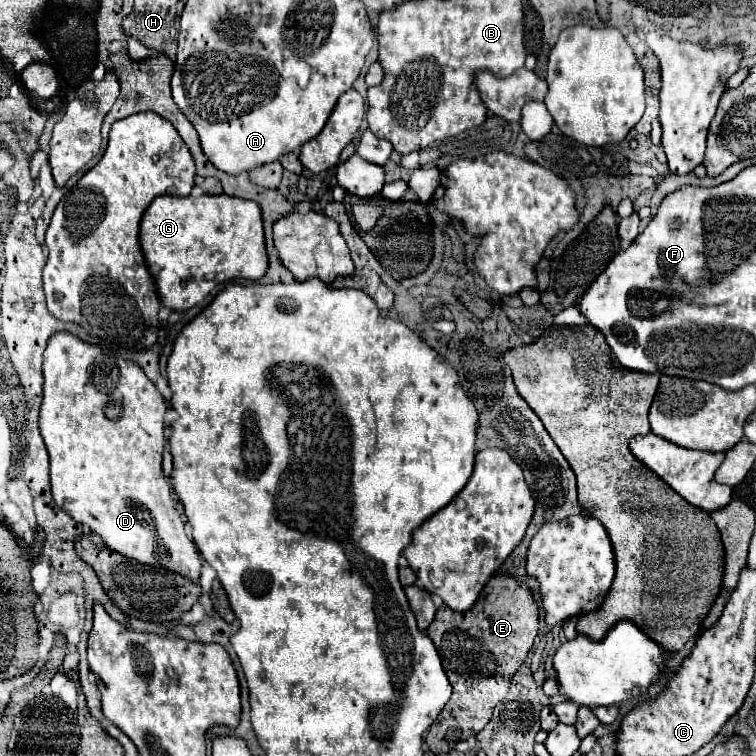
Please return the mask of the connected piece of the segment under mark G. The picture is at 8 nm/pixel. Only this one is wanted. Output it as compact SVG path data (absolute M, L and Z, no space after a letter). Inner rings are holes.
M226 194L156 197L156 200L146 208L144 218L140 222L140 248L142 248L146 266L156 282L156 292L160 294L162 306L174 312L190 310L192 306L202 302L214 286L226 280L236 280L236 278L260 280L268 266L260 206L252 200L232 198Z

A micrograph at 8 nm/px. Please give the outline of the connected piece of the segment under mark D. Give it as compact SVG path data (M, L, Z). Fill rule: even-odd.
M56 332L44 352L42 362L44 394L40 406L40 434L50 454L50 484L54 502L64 508L78 524L88 526L104 544L118 554L140 564L160 566L178 572L190 580L200 578L202 558L184 530L184 520L176 510L178 502L170 484L162 476L164 452L164 412L166 402L144 374L144 370L126 358L118 358L100 346L82 342L70 332Z

